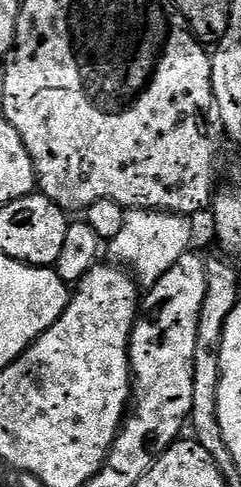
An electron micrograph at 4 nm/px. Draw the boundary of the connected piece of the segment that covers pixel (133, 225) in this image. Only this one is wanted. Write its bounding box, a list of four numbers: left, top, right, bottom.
[110,210,193,284]

